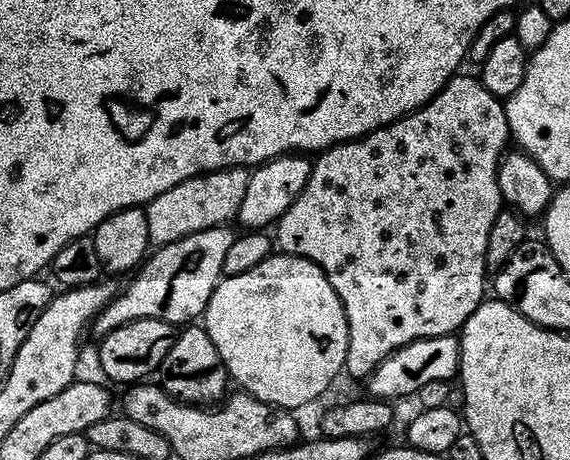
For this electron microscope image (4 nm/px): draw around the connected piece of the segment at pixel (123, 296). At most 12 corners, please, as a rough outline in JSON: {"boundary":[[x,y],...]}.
{"boundary":[[231,225],[156,246],[96,315],[103,336],[192,324],[224,274]]}

